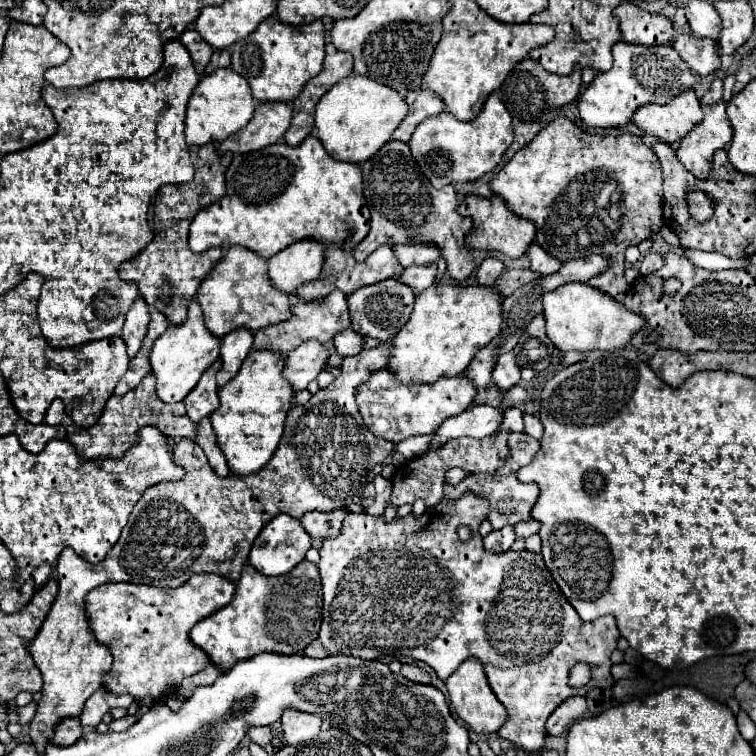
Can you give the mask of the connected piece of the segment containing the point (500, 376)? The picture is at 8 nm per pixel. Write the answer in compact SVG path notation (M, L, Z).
M505 353L505 355L499 357L499 361L493 369L493 379L495 379L497 387L503 387L503 391L507 391L507 389L511 389L513 385L519 383L521 369L519 369L513 353Z

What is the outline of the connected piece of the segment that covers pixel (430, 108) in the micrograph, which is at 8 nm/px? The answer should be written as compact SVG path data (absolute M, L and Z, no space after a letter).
M409 91L405 101L409 105L409 113L407 113L407 117L401 121L401 125L393 133L393 139L399 139L403 143L407 143L411 139L415 127L423 119L439 115L445 109L441 97L435 95L433 91Z

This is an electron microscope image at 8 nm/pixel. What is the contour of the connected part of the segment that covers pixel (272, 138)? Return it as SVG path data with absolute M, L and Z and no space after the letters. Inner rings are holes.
M263 103L257 105L253 119L241 131L233 133L217 145L221 153L225 151L259 151L263 147L275 145L283 139L285 131L291 125L293 111L287 103Z

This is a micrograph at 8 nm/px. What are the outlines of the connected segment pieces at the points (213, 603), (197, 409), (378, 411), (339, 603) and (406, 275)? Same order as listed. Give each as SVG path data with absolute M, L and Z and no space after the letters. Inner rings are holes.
M199 573L189 579L179 589L159 589L159 587L143 587L133 583L105 583L103 587L95 587L85 595L85 611L89 619L89 629L97 643L109 647L113 655L113 667L103 677L103 687L115 695L135 695L135 697L161 697L163 693L175 693L181 685L181 679L187 675L195 675L205 669L209 657L193 647L189 639L191 627L203 617L213 615L221 607L225 607L233 599L235 587L229 579L211 573Z
M215 361L199 379L195 389L183 399L183 405L187 409L187 415L191 421L199 423L201 419L209 417L217 407L219 407L219 397L217 397L217 385L215 385L215 375L219 371L221 363Z
M381 369L367 379L357 391L357 405L367 429L381 439L399 443L411 435L435 433L435 427L447 417L459 415L473 405L475 387L463 377L443 377L433 385L399 385L399 381Z
M467 493L451 503L441 501L439 507L427 509L421 517L407 515L405 519L393 519L389 523L385 523L383 517L365 513L347 515L339 537L325 539L319 549L321 561L317 567L323 583L323 623L319 641L329 655L347 653L363 659L405 655L427 663L441 681L445 681L463 661L475 657L483 663L491 691L509 711L511 733L497 735L525 751L539 751L547 737L545 719L565 699L587 695L591 687L613 685L609 657L621 635L611 615L603 615L591 623L581 621L551 579L539 553L507 551L503 555L491 555L483 551L479 525L487 515L487 505L485 499ZM459 525L471 529L469 541L459 539ZM579 661L591 665L593 677L585 687L573 689L567 685L567 677L571 667Z
M435 263L411 265L411 267L407 267L403 271L399 281L409 285L415 293L421 293L421 291L425 291L427 287L431 287L435 283L435 273L437 273L437 265Z

